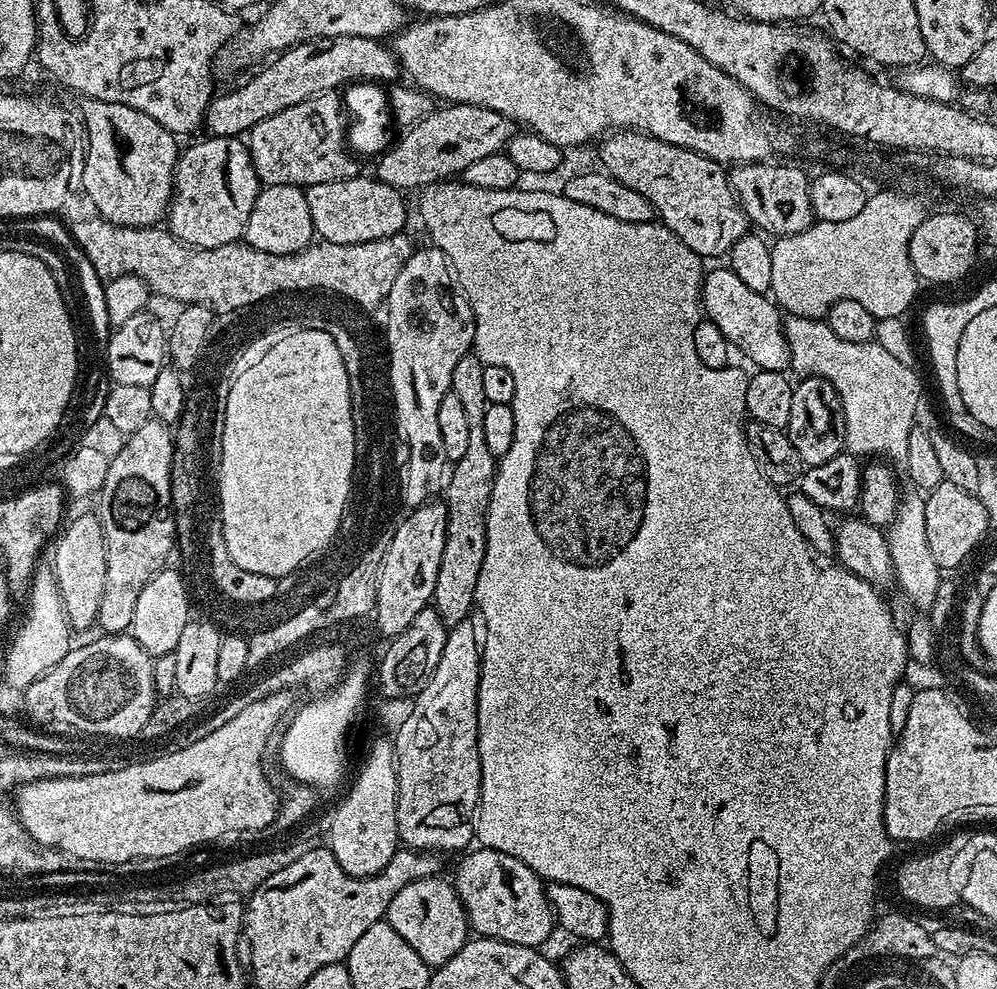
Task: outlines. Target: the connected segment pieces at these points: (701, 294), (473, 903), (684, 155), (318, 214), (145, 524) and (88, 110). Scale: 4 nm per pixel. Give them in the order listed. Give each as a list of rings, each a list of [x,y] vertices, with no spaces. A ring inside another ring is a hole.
[[[730,267],[716,268],[703,277],[698,288],[698,304],[703,315],[750,363],[762,372],[784,372],[789,367],[788,343],[784,337],[784,320],[779,307],[765,293],[750,290]]]
[[[483,846],[477,849],[477,852],[469,851],[469,856],[457,866],[454,879],[471,931],[480,938],[539,949],[539,944],[546,943],[554,929],[552,903],[548,901],[545,881],[510,854]]]
[[[617,130],[605,135],[599,144],[600,160],[604,163],[603,171],[612,180],[622,182],[622,186],[630,186],[630,190],[636,190],[638,194],[642,194],[642,198],[650,202],[659,223],[669,228],[672,235],[686,245],[688,251],[693,252],[697,258],[727,257],[733,244],[750,232],[748,217],[741,210],[732,192],[725,165],[689,148],[674,146],[670,142],[662,142],[658,138],[647,136],[645,132],[635,130]]]
[[[375,178],[369,180],[341,180],[310,185],[304,188],[306,206],[310,206],[313,233],[330,244],[357,244],[381,240],[404,232],[408,208],[404,205],[401,189],[392,188]]]
[[[153,418],[142,426],[133,436],[123,441],[124,445],[109,459],[105,484],[99,490],[100,509],[98,515],[104,528],[104,545],[106,546],[106,586],[102,594],[102,602],[98,606],[96,624],[104,634],[124,634],[132,627],[134,606],[138,606],[138,594],[150,578],[154,578],[161,568],[169,563],[168,555],[173,555],[178,544],[176,531],[178,525],[172,508],[170,494],[170,470],[172,469],[173,433],[169,425]]]
[[[85,99],[84,128],[88,131],[88,157],[84,160],[84,192],[99,215],[122,228],[150,228],[167,217],[174,199],[177,137],[159,125],[154,118],[129,106]]]

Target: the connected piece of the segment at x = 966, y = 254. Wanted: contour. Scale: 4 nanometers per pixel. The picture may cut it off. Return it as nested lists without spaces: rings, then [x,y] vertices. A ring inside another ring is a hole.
[[[936,212],[925,215],[908,243],[908,257],[921,281],[932,284],[952,284],[972,268],[976,260],[978,228],[956,212]]]

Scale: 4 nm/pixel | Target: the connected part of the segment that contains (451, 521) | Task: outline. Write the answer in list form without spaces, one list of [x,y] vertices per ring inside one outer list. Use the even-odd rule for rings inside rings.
[[[475,354],[464,356],[462,362],[454,366],[450,389],[458,394],[466,410],[466,419],[470,421],[470,439],[466,454],[451,465],[442,492],[442,503],[446,505],[446,546],[442,550],[442,566],[438,566],[438,580],[434,582],[431,603],[448,630],[469,619],[468,611],[473,611],[474,608],[478,570],[482,570],[482,558],[486,554],[488,503],[492,497],[492,487],[496,484],[498,460],[490,454],[486,438],[482,434],[482,418],[489,405],[482,387],[484,365]]]

